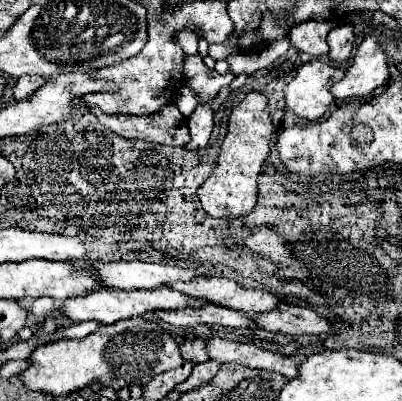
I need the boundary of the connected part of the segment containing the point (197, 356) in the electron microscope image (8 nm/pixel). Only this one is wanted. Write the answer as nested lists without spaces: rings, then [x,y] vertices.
[[[190,338],[180,346],[180,356],[186,362],[192,364],[200,364],[200,362],[208,362],[208,354],[204,350],[204,340],[202,338]]]

